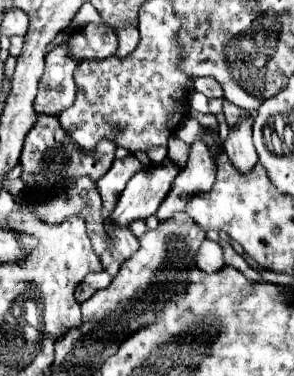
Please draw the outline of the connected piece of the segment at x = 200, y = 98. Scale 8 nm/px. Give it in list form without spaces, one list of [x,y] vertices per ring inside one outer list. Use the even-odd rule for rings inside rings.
[[[194,92],[192,96],[190,96],[190,106],[194,108],[194,110],[198,110],[198,112],[209,113],[209,100],[204,96],[204,94],[200,94],[200,92]]]

